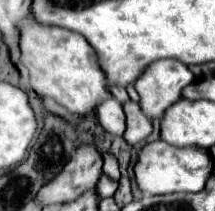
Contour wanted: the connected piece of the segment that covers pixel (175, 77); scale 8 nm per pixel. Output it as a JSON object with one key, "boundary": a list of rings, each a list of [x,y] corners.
{"boundary":[[[156,60],[136,80],[136,92],[140,94],[142,110],[150,118],[162,118],[166,108],[182,98],[182,88],[186,88],[192,80],[194,74],[180,60]]]}

